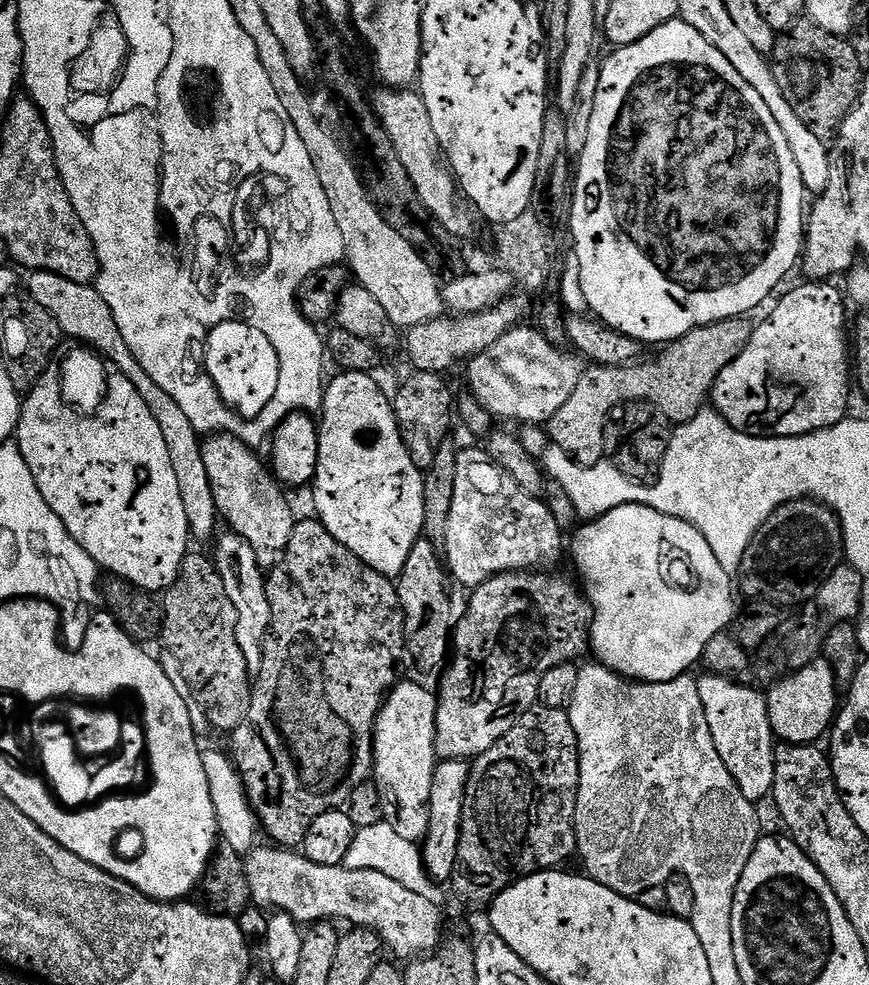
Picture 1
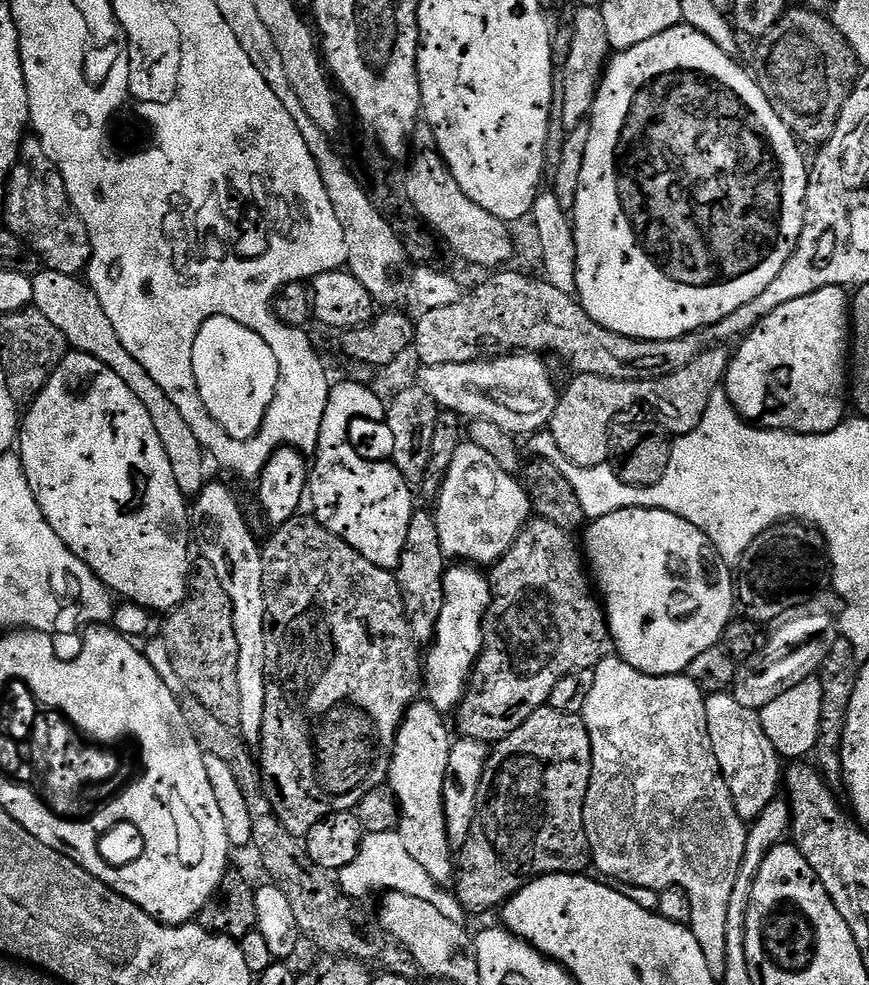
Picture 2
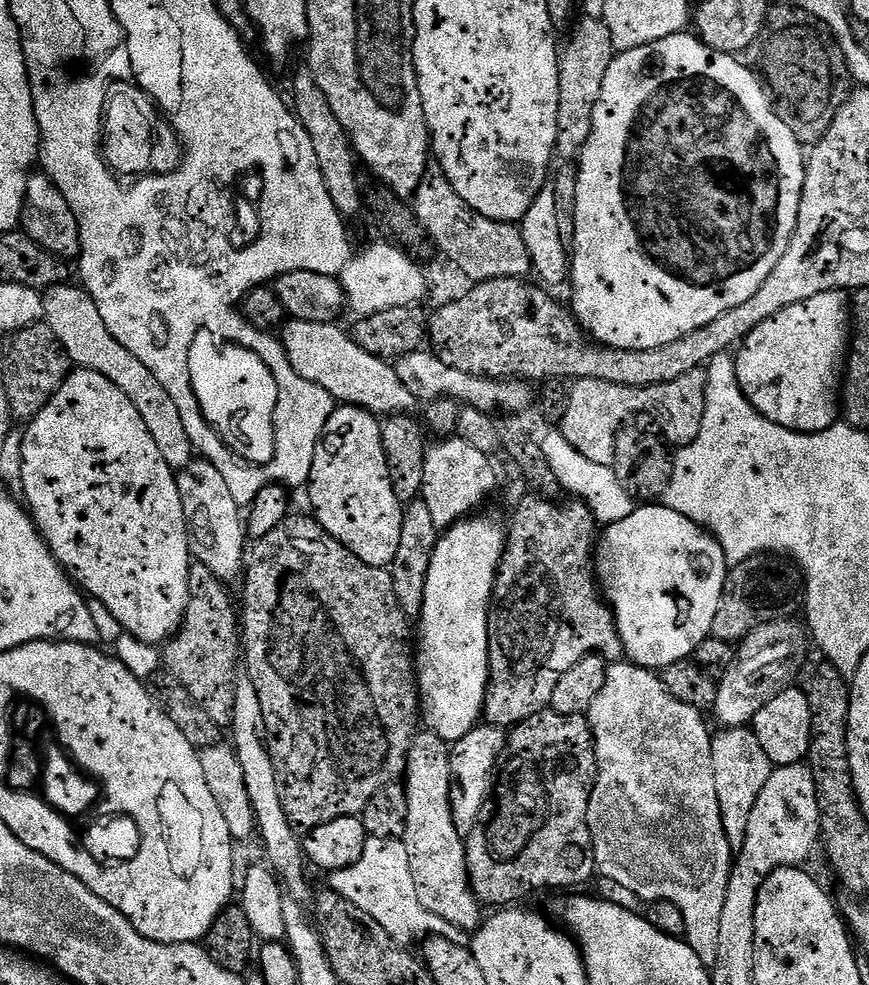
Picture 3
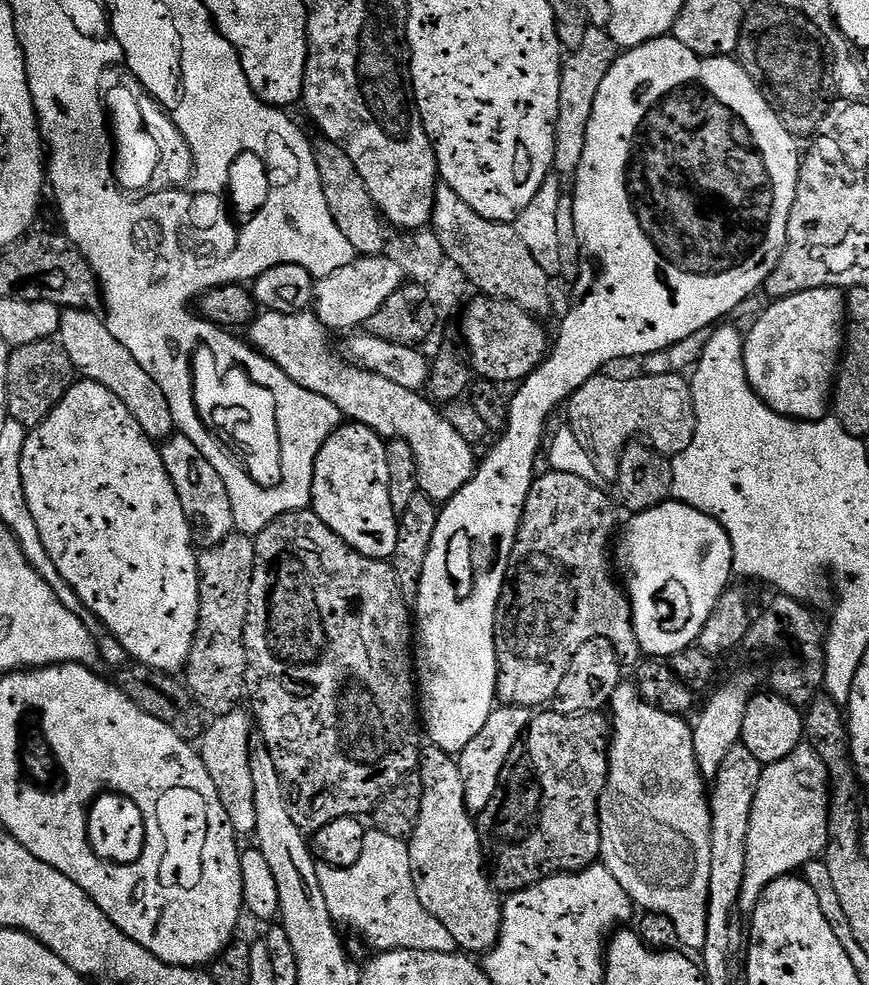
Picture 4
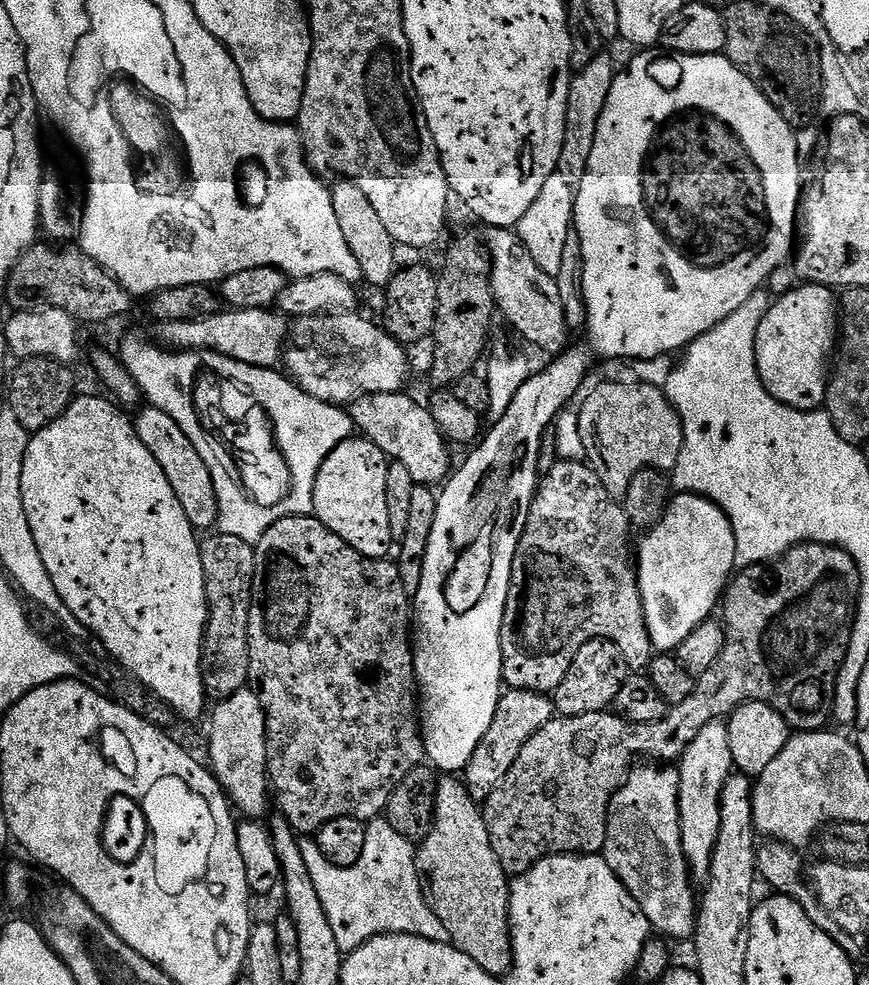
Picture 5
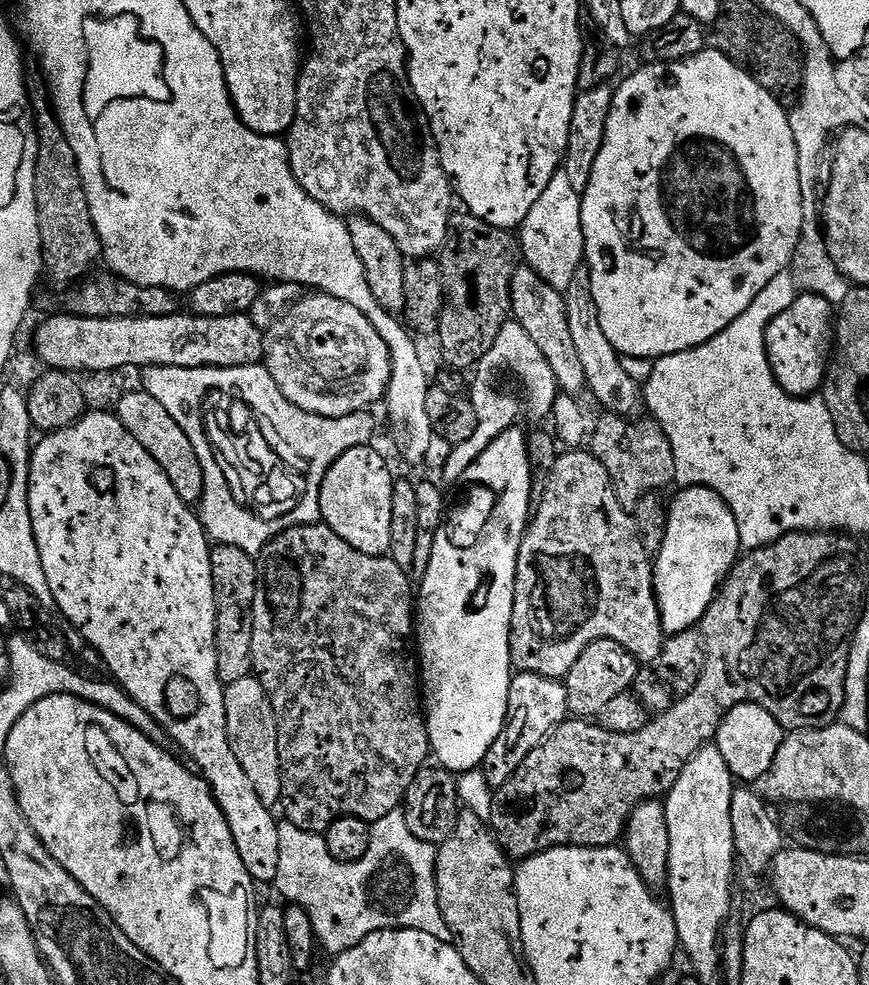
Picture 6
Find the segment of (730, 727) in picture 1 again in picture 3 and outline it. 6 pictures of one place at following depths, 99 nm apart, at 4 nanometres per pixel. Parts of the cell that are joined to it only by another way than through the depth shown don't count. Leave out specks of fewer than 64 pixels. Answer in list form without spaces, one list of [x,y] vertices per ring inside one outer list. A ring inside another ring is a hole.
[[[721,727],[712,738],[712,757],[714,758],[714,783],[718,786],[718,802],[722,810],[722,826],[728,835],[733,850],[739,850],[742,842],[746,842],[746,826],[750,823],[750,810],[754,810],[754,802],[758,802],[758,794],[762,794],[762,786],[766,786],[766,778],[770,778],[774,765],[766,758],[766,750],[758,743],[751,727]]]

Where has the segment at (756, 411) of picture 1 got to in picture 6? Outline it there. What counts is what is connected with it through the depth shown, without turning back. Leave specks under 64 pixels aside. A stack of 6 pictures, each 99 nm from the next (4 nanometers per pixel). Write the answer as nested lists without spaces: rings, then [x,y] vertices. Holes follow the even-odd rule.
[[[811,294],[797,295],[796,300],[778,318],[774,318],[768,324],[766,334],[766,346],[768,347],[768,361],[772,367],[774,378],[778,386],[791,396],[812,398],[823,389],[824,376],[828,373],[830,349],[834,344],[834,308],[826,302],[826,298]]]

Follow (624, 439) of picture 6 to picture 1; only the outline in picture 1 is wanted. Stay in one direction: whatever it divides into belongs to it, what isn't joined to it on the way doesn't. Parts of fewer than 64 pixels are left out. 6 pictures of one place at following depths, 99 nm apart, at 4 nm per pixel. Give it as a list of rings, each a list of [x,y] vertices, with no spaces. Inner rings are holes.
[[[748,318],[723,320],[690,330],[682,338],[671,341],[661,351],[665,352],[654,357],[649,364],[637,362],[609,368],[589,367],[578,386],[574,386],[574,394],[566,398],[558,414],[548,421],[549,441],[574,462],[589,468],[605,459],[604,427],[608,424],[608,415],[619,404],[633,404],[636,400],[651,402],[673,425],[690,422],[690,418],[698,415],[709,403],[718,374],[722,374],[722,370],[746,350],[754,327],[750,321]]]

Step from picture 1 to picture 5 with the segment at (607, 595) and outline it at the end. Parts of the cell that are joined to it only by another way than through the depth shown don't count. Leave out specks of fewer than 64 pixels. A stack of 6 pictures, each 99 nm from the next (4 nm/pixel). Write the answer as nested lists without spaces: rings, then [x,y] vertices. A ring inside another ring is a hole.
[[[676,494],[671,497],[670,503],[664,510],[664,516],[659,524],[647,529],[643,533],[644,541],[641,542],[640,548],[638,544],[638,575],[640,577],[640,593],[642,594],[642,606],[646,614],[646,626],[650,630],[650,638],[652,639],[653,649],[660,654],[672,654],[679,649],[682,642],[686,642],[686,638],[690,638],[690,634],[698,625],[713,615],[712,612],[717,611],[718,605],[721,603],[722,597],[734,575],[734,569],[737,567],[736,562],[736,539],[734,538],[734,530],[730,526],[730,522],[726,518],[726,514],[714,502],[710,502],[704,496],[690,496],[687,494]]]

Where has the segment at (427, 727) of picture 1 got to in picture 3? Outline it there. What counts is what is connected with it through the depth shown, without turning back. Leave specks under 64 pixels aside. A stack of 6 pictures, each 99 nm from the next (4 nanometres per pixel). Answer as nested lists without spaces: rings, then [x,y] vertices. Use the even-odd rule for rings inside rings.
[[[424,730],[417,735],[410,746],[408,767],[406,769],[406,798],[408,813],[406,814],[406,830],[402,837],[406,846],[406,854],[410,854],[410,874],[414,874],[414,886],[418,890],[418,902],[426,910],[430,910],[438,918],[450,922],[461,930],[476,930],[481,927],[482,905],[477,900],[472,883],[468,877],[468,849],[465,837],[458,834],[452,817],[452,758],[449,745],[433,732]]]

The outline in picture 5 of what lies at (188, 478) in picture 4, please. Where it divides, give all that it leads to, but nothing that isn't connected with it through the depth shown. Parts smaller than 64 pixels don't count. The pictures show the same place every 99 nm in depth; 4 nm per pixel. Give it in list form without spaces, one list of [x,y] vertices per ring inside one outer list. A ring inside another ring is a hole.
[[[151,406],[141,407],[140,410],[141,412],[135,413],[134,416],[138,438],[142,438],[146,450],[150,450],[150,454],[154,454],[154,458],[158,458],[158,466],[162,466],[162,474],[166,474],[170,486],[174,486],[174,494],[178,494],[178,502],[182,502],[182,510],[186,510],[186,518],[197,530],[215,529],[220,515],[218,514],[218,494],[214,490],[214,478],[210,478],[210,466],[206,466],[206,462],[202,462],[202,454],[198,454],[198,450],[194,450],[194,442],[190,442],[190,438],[186,438],[182,426],[178,426],[178,422],[174,422],[174,418],[170,418],[170,414]]]

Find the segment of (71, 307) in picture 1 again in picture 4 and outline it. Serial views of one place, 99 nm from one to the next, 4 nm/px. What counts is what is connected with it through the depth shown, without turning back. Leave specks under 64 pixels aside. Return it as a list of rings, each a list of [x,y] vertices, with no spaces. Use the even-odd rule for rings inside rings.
[[[86,308],[63,309],[60,314],[60,331],[58,333],[60,347],[64,349],[64,353],[70,358],[70,362],[83,379],[93,380],[106,386],[106,390],[110,390],[110,394],[114,394],[123,402],[126,410],[130,410],[130,414],[134,414],[138,426],[142,426],[142,430],[151,440],[157,442],[167,440],[177,431],[177,427],[174,422],[174,414],[170,414],[170,402],[166,402],[166,394],[162,394],[162,386],[158,382],[154,382],[154,378],[150,378],[150,374],[146,374],[146,370],[142,370],[142,366],[138,366],[134,354],[130,354],[130,350],[126,350],[126,346],[122,346],[122,342],[118,342],[118,338],[114,338],[114,334],[110,334],[107,319],[103,315],[96,315],[100,314]]]

